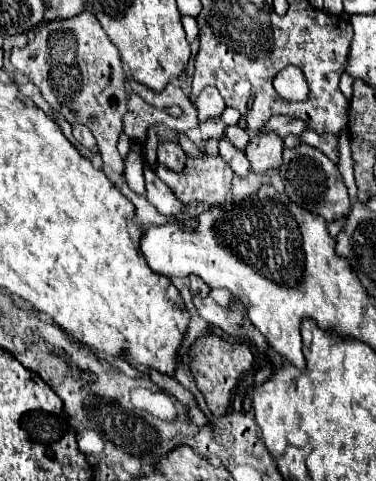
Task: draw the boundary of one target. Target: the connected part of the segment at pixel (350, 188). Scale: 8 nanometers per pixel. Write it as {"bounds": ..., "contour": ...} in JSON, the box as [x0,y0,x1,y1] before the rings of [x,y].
{"bounds":[337,130,357,208],"contour":[[[341,130],[339,140],[341,140],[341,162],[337,166],[339,166],[339,172],[341,172],[343,182],[347,186],[347,192],[349,192],[349,198],[351,198],[351,208],[353,208],[357,186],[355,186],[355,178],[353,178],[353,162],[351,162],[351,148],[349,148],[349,142],[347,142],[347,130]]]}

